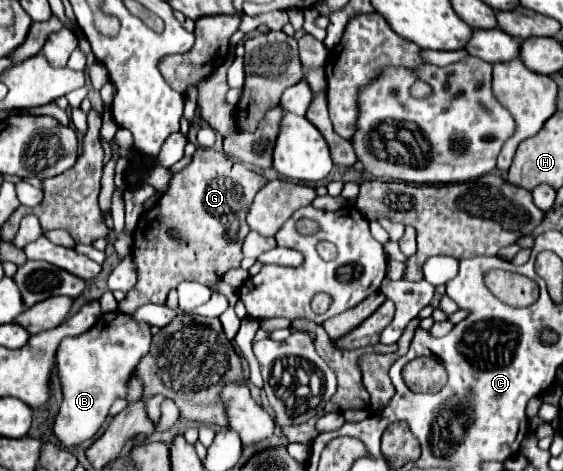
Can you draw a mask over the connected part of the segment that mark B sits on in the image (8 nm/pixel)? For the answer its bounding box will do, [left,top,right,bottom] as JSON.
[54,312,150,446]

